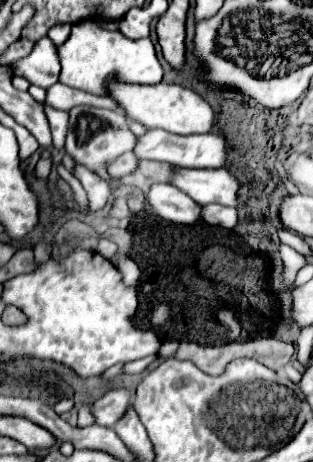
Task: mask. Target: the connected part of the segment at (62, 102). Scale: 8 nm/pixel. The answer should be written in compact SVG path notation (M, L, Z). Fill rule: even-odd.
M56 82L52 88L46 90L46 104L58 110L70 110L72 106L78 104L90 104L90 106L102 106L108 110L120 110L120 106L112 100L112 98L104 98L104 96L92 96L80 90L72 90L66 84Z

